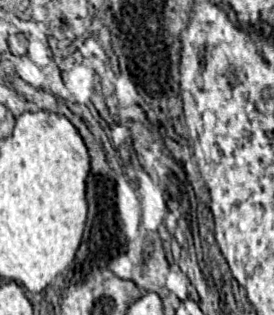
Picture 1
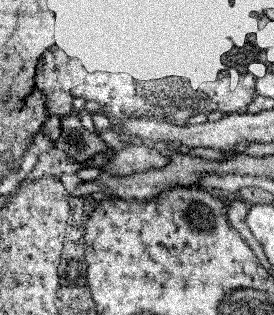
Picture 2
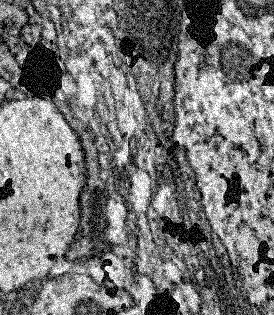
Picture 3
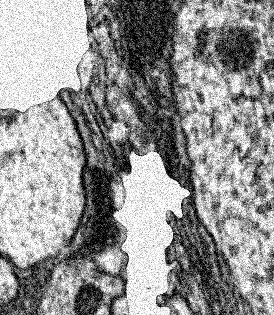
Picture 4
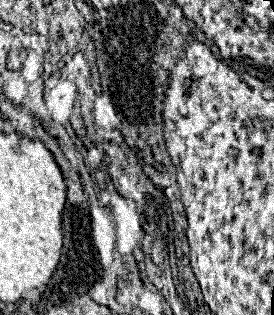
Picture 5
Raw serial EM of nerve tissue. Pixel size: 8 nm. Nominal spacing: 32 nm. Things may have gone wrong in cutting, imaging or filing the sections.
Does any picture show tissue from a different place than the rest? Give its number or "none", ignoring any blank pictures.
2

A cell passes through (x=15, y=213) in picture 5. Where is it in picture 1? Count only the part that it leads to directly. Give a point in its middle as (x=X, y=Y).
(x=34, y=208)

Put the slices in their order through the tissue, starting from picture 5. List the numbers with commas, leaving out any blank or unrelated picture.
5, 1, 4, 3

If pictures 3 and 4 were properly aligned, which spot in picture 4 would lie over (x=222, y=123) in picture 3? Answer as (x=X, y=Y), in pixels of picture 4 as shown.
(x=219, y=116)

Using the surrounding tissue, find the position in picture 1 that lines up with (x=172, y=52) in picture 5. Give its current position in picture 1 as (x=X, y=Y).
(x=182, y=17)

